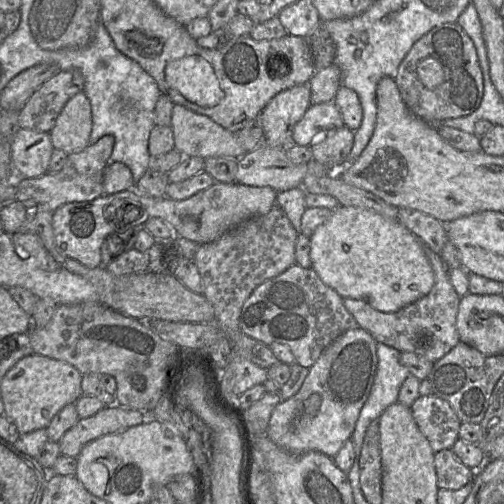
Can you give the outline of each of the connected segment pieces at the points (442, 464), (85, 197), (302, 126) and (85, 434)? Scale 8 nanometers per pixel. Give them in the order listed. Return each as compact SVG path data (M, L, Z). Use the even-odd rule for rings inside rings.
M451 449L434 455L438 489L458 490L473 481L473 470L459 461Z
M105 135L96 143L89 144L78 153L68 155L67 161L57 173L45 173L37 178L16 178L16 200L34 200L47 205L49 210L55 211L66 203L91 201L103 195L103 179L114 146L114 137Z
M334 101L311 104L295 124L291 142L300 146L311 146L325 136L326 132L343 126L341 113Z
M110 404L95 415L78 421L57 442L61 455L77 457L85 444L107 434L123 432L148 419L146 413Z

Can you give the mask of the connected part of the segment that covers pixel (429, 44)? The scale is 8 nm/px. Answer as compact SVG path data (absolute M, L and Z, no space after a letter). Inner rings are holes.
M457 22L436 26L416 41L400 63L395 81L407 108L426 122L468 116L479 108L484 94L483 74L474 42ZM425 58L438 60L444 70L444 81L435 89L426 88L417 73L419 62Z

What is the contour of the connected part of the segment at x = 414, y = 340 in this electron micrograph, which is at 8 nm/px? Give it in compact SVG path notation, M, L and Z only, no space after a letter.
M425 244L423 250L435 276L435 283L427 295L389 313L376 310L366 300L344 298L343 304L359 327L369 332L376 342L393 347L399 352L413 352L435 363L460 342L456 318L461 297L450 282L449 269L441 256Z

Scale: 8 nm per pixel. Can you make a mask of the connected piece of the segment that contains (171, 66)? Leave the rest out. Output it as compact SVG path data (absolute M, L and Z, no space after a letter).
M201 56L170 61L164 72L167 84L193 103L212 107L223 98L214 69Z

